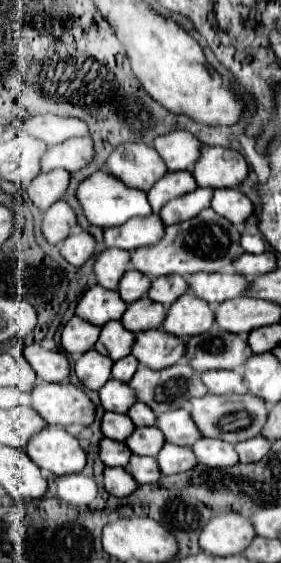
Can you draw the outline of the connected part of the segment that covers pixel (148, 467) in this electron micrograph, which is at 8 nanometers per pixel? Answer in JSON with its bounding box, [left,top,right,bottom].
[128,456,162,484]

